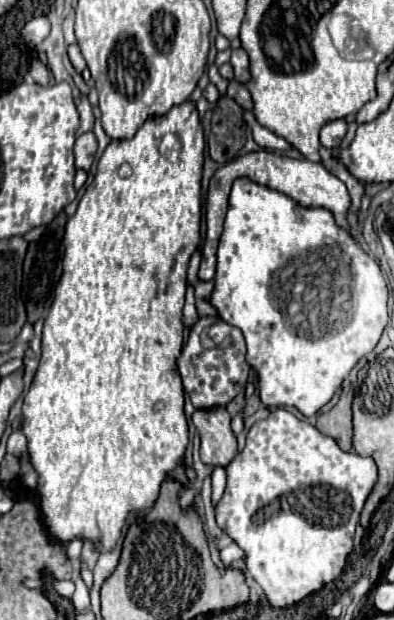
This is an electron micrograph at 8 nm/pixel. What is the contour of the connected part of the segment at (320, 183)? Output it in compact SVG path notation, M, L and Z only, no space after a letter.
M260 150L260 152L252 152L246 156L240 156L232 162L228 162L226 166L218 168L216 174L212 176L210 188L208 188L208 198L206 198L206 240L204 240L204 248L202 248L202 262L200 262L200 270L198 270L198 278L200 280L212 280L216 274L216 254L217 248L222 234L222 226L224 226L224 214L228 209L228 199L232 182L236 178L250 178L260 186L278 190L286 196L290 196L292 200L296 200L300 206L304 208L326 208L334 214L336 224L344 230L350 230L348 224L348 210L352 206L350 202L350 194L346 190L346 184L342 180L338 180L334 174L330 174L320 162L310 162L306 158L302 160L294 160L288 156L280 156L274 154L270 150Z

